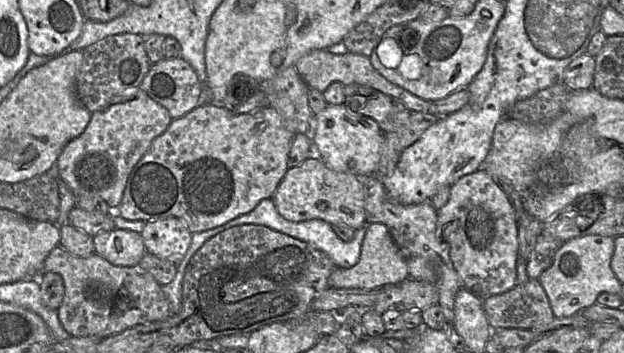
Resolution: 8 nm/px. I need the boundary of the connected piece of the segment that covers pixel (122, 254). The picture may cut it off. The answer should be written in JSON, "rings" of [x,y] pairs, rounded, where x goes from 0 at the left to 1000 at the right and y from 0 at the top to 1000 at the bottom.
{"rings":[[[183,649],[149,669],[151,720],[186,754],[212,756],[224,745],[234,705],[226,663]]]}

